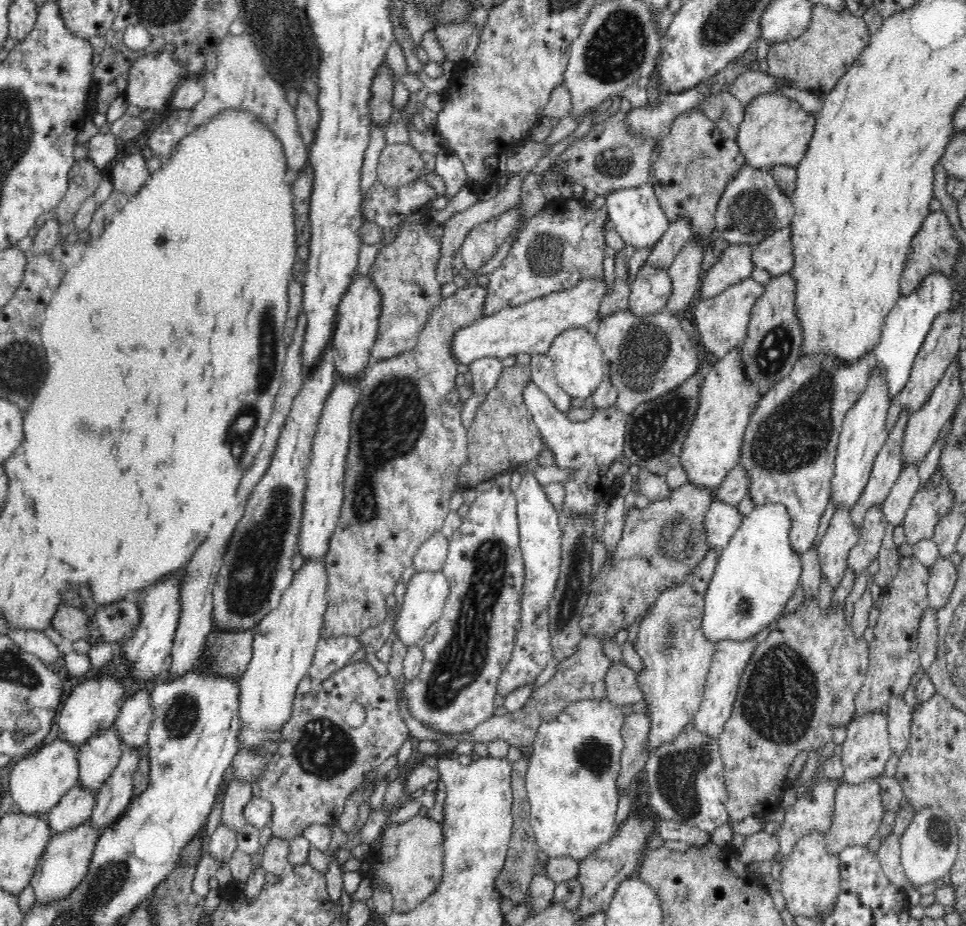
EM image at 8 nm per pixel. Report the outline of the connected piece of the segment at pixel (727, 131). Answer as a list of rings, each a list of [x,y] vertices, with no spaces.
[[[729,92],[710,93],[698,108],[706,113],[710,120],[719,128],[720,133],[736,141],[738,130],[744,120],[745,106]]]

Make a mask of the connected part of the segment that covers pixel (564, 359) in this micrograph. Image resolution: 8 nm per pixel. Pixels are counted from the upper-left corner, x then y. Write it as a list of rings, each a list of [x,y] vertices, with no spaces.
[[[574,328],[562,332],[553,342],[547,353],[552,364],[552,369],[558,384],[564,392],[572,398],[588,398],[606,375],[606,367],[603,363],[602,347],[594,334],[590,334],[586,328]]]

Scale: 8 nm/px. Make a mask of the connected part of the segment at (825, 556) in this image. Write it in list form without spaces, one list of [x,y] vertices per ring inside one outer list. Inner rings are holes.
[[[845,506],[836,507],[817,548],[821,574],[833,591],[844,579],[849,550],[858,542],[860,535],[860,528],[854,526],[850,518],[850,510]]]

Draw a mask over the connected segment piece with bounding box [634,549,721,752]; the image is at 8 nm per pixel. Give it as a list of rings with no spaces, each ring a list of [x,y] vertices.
[[[709,549],[684,582],[670,586],[656,598],[656,604],[648,608],[640,622],[634,650],[643,662],[643,671],[636,673],[636,683],[644,693],[644,700],[649,703],[646,715],[650,717],[652,726],[648,734],[648,752],[672,741],[686,725],[692,723],[695,712],[700,708],[716,647],[714,641],[704,637],[701,629],[703,598],[708,590],[708,582],[716,571],[720,554],[721,551]]]

